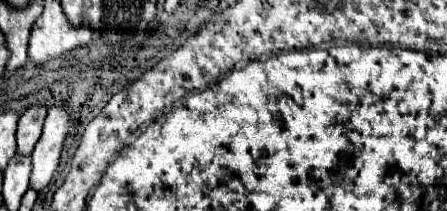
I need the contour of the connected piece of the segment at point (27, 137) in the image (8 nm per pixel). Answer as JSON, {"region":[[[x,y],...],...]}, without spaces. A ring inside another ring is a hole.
{"region":[[[32,104],[28,106],[18,122],[16,140],[18,140],[18,154],[30,156],[38,138],[42,136],[42,124],[46,118],[46,106],[44,104]]]}

